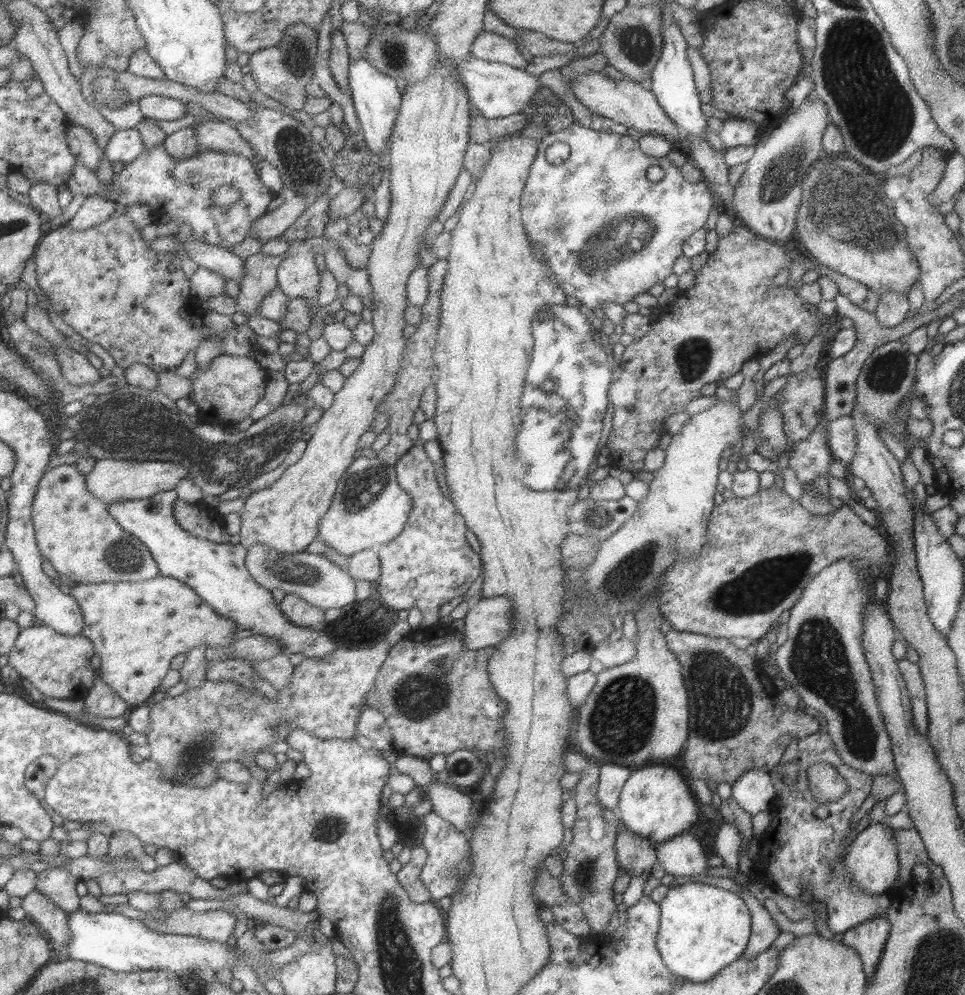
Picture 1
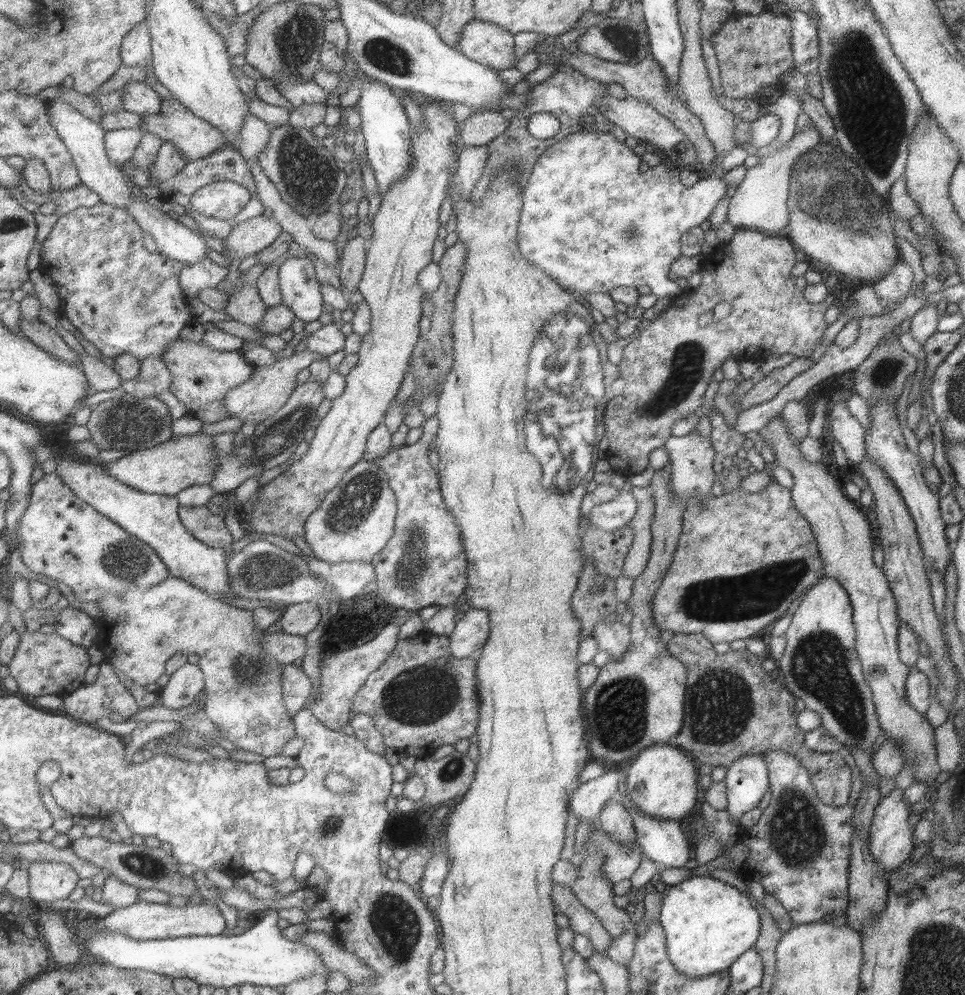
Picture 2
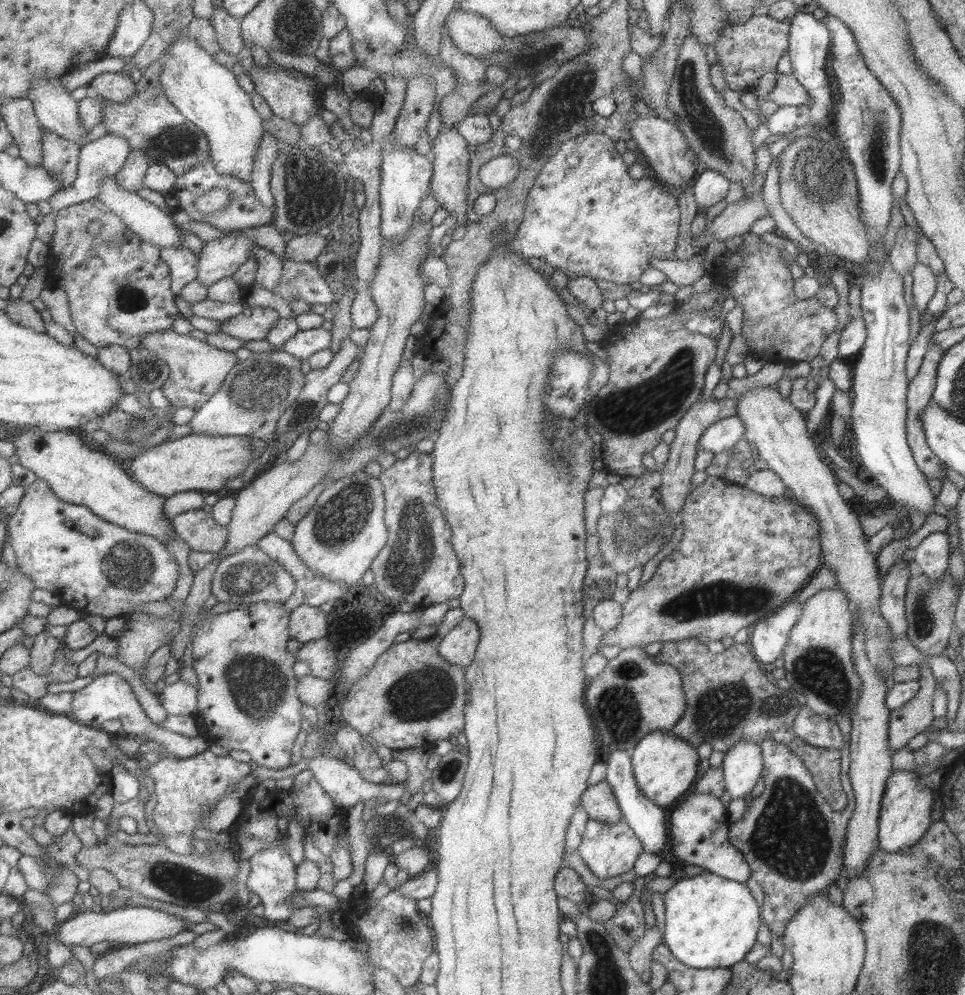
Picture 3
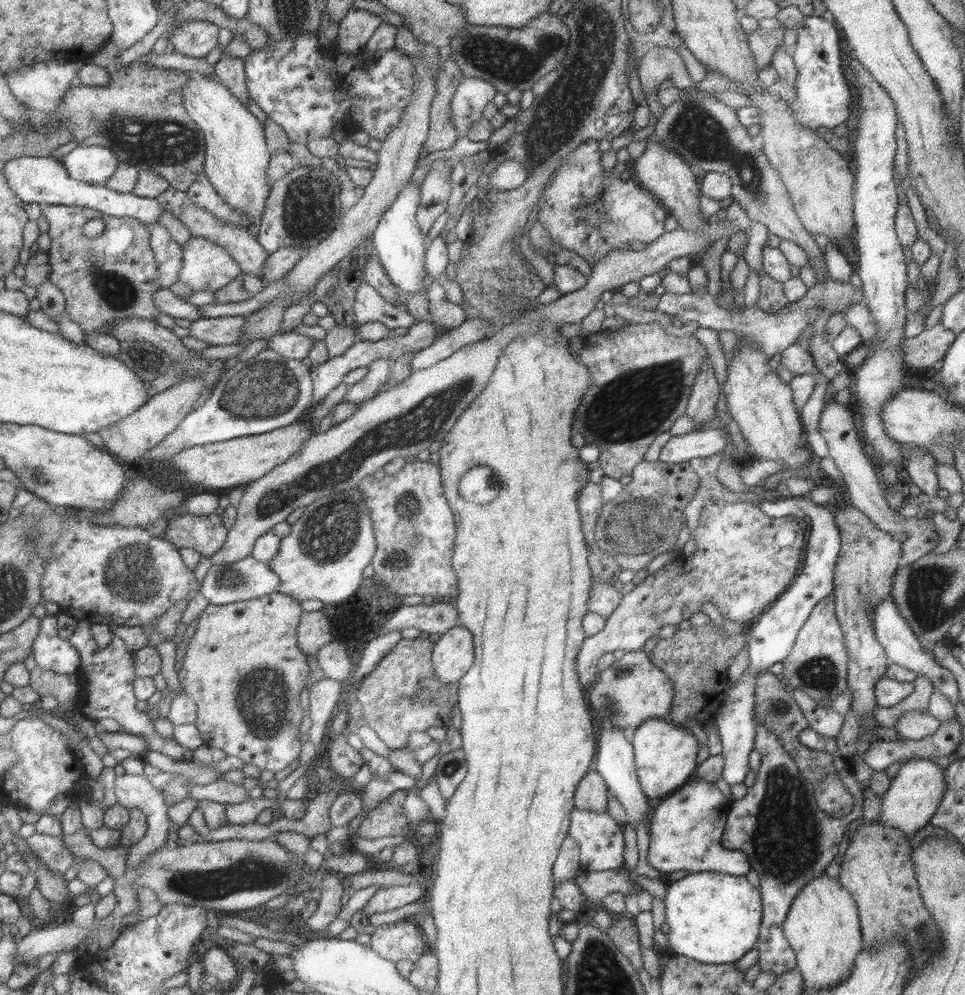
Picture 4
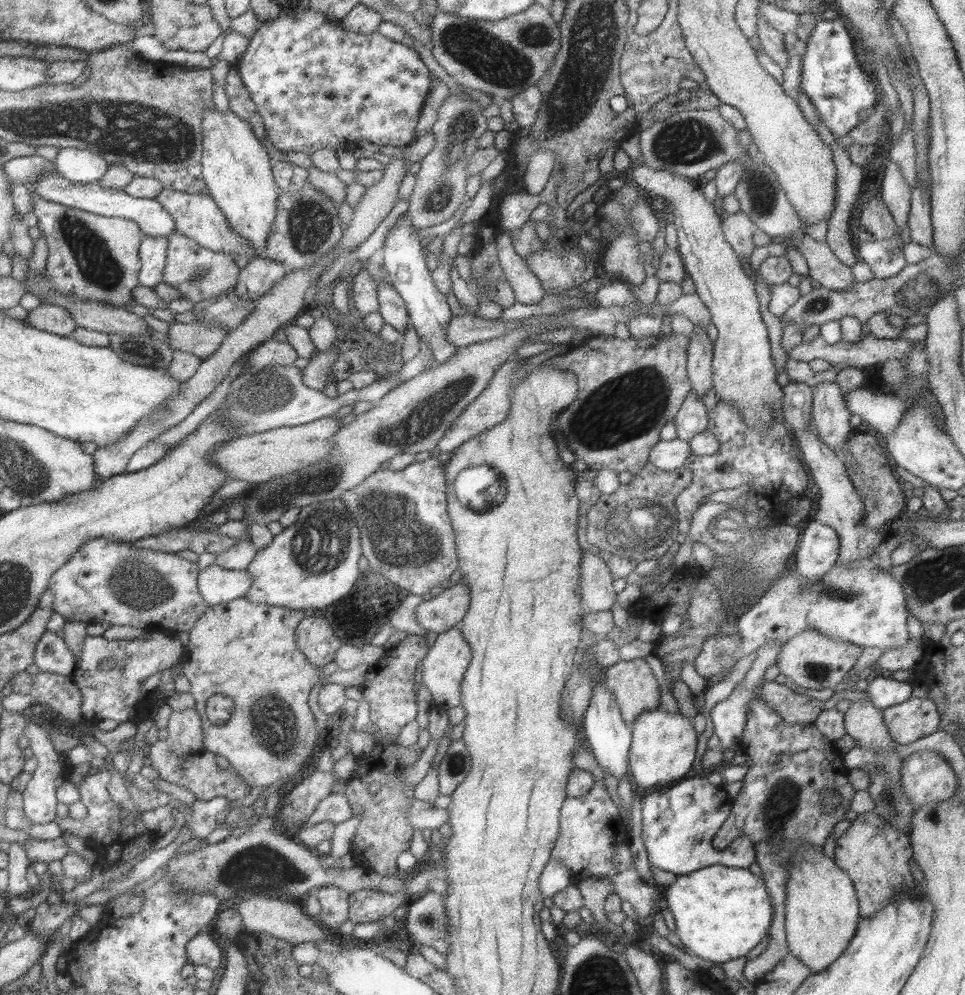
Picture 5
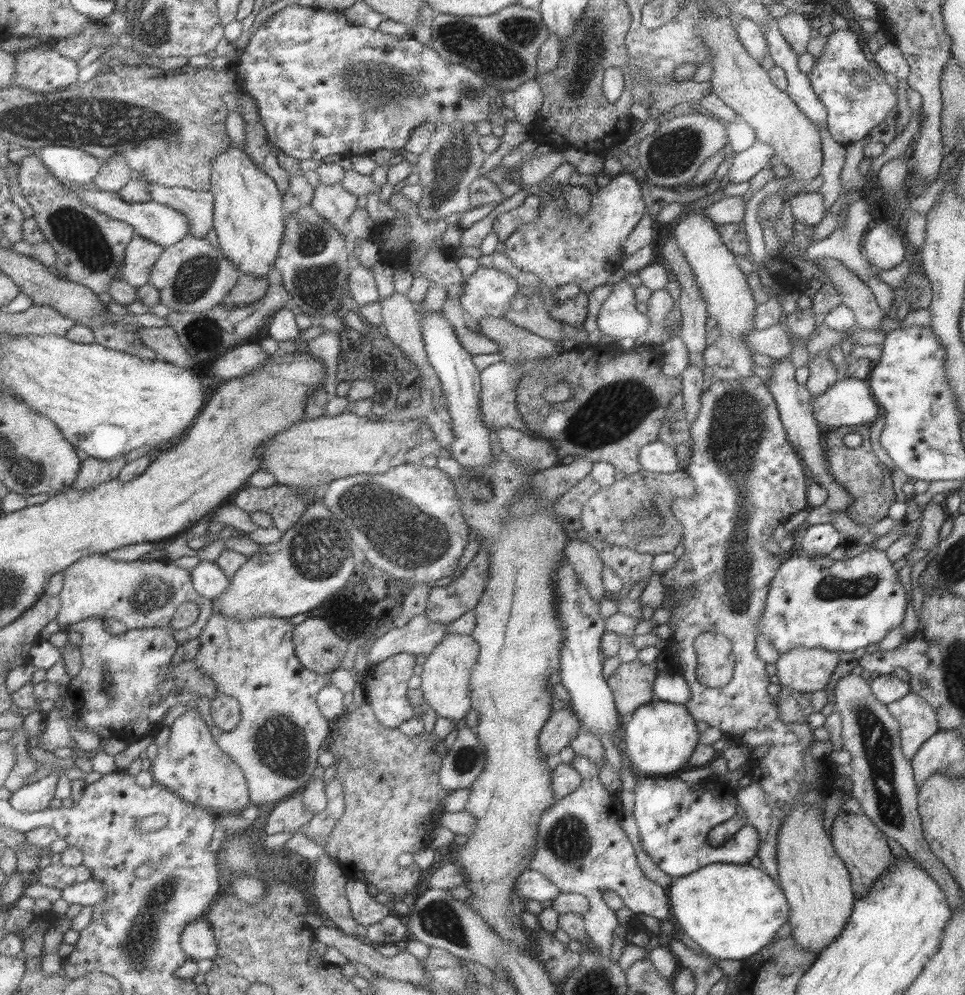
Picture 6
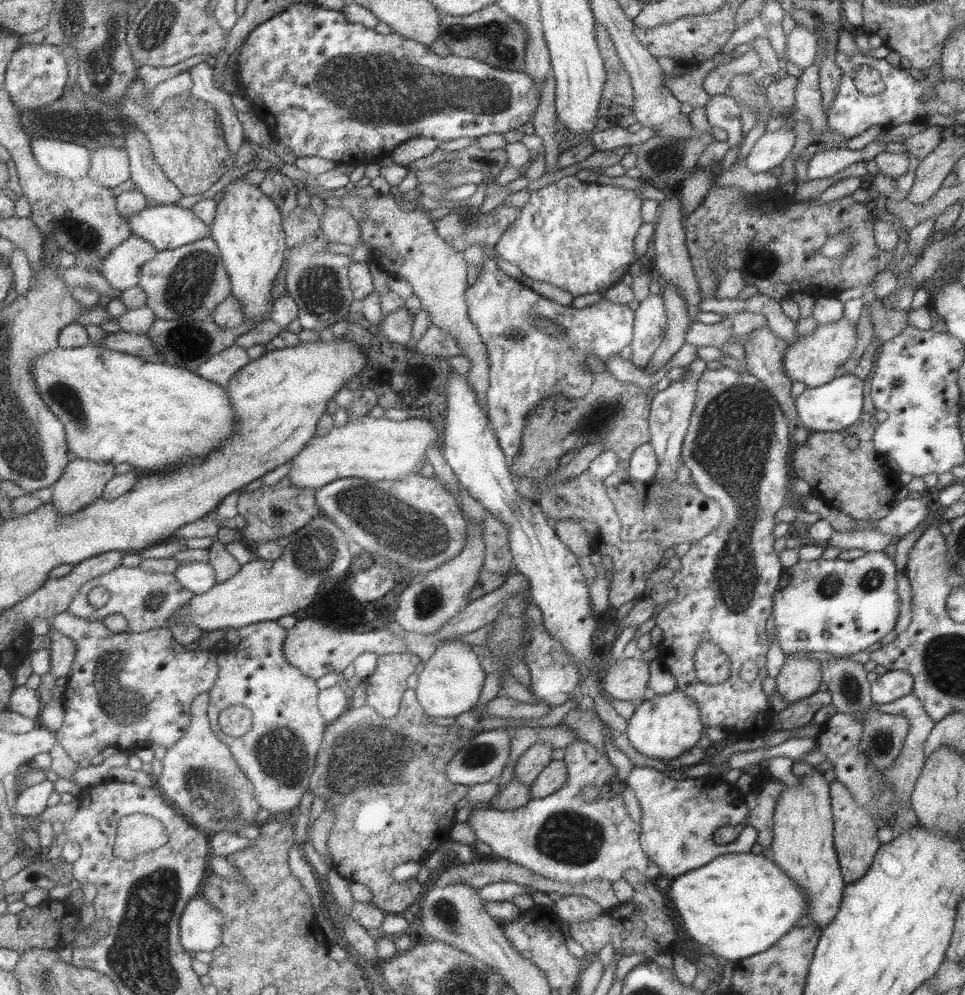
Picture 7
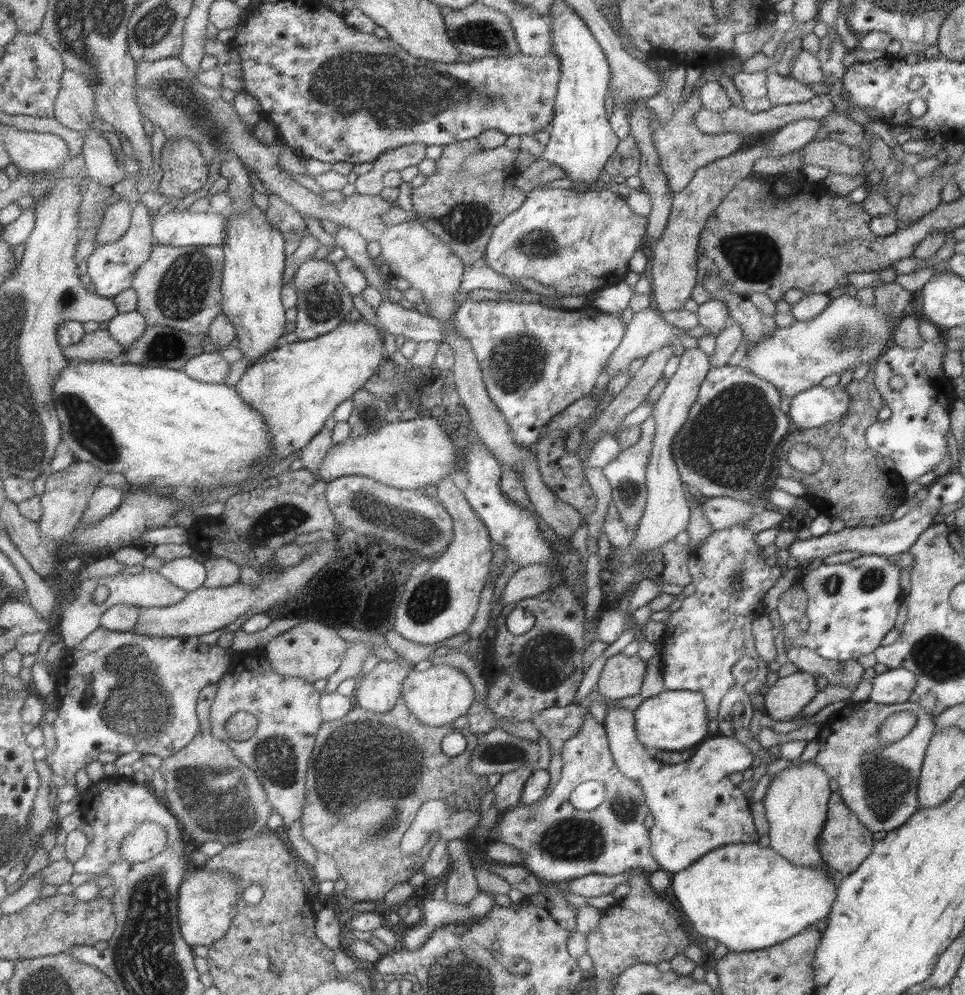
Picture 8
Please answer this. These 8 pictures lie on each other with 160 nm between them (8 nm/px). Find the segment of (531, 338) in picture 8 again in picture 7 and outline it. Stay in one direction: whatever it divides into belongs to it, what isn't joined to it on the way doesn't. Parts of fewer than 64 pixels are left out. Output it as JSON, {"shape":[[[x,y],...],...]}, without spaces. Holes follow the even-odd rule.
{"shape":[[[489,256],[483,258],[483,267],[475,282],[465,289],[467,316],[469,321],[479,334],[481,343],[486,348],[488,362],[488,389],[486,390],[486,415],[490,420],[494,435],[497,437],[500,449],[505,455],[508,465],[513,464],[520,449],[522,434],[528,419],[528,412],[532,412],[536,406],[548,396],[564,396],[569,400],[581,398],[591,388],[593,373],[585,363],[585,356],[591,354],[597,360],[605,363],[613,354],[620,352],[623,346],[629,346],[633,334],[634,311],[627,304],[613,304],[602,297],[595,304],[580,309],[572,306],[561,306],[540,294],[533,292],[530,288],[515,278],[509,278],[499,268],[496,268]],[[531,316],[537,319],[551,321],[563,334],[549,336],[539,332],[531,322]]]}

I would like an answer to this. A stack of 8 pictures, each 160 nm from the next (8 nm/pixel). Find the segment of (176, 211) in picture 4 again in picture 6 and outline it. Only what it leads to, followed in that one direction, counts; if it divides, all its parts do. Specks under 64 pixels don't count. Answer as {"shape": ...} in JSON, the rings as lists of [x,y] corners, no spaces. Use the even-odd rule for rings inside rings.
{"shape":[[[145,179],[145,185],[149,188],[149,197],[152,202],[160,203],[164,206],[172,207],[173,210],[177,210],[180,214],[185,215],[187,222],[189,223],[189,235],[193,238],[205,238],[207,232],[213,230],[213,196],[209,191],[191,191],[181,187],[167,187],[159,186],[153,182],[149,182],[149,179]]]}

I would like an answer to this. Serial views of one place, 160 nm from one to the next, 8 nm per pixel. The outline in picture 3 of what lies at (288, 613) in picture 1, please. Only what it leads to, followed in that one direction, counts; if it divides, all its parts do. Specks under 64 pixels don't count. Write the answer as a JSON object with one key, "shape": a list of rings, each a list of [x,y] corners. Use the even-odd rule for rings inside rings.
{"shape":[[[299,605],[290,610],[288,635],[299,643],[323,638],[327,634],[325,613],[318,607]]]}

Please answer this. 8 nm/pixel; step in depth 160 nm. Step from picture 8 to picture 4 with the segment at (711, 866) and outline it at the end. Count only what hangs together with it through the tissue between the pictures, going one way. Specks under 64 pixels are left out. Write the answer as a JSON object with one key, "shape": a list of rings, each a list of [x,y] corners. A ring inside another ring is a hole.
{"shape":[[[713,871],[695,872],[666,885],[664,918],[669,930],[666,934],[669,950],[701,964],[722,965],[739,960],[757,943],[761,917],[760,890],[752,886],[745,875],[735,876]]]}

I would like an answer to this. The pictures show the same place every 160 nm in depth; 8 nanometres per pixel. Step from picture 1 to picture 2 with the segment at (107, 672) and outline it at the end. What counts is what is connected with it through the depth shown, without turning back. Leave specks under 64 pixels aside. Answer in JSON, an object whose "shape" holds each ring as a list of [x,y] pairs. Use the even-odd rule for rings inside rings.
{"shape":[[[169,576],[160,584],[154,584],[150,588],[141,590],[140,588],[134,588],[129,592],[126,592],[123,596],[120,594],[106,594],[99,602],[98,606],[103,616],[97,619],[100,626],[100,633],[98,636],[97,644],[105,650],[107,661],[106,666],[115,667],[119,672],[125,675],[125,678],[131,680],[131,684],[135,686],[143,686],[143,688],[153,688],[155,683],[164,674],[164,666],[168,661],[168,658],[175,653],[183,653],[184,655],[197,654],[200,658],[199,666],[201,671],[204,672],[204,690],[205,698],[203,701],[203,713],[206,715],[206,719],[215,724],[215,727],[219,729],[220,737],[233,743],[237,749],[246,751],[247,753],[253,753],[261,755],[265,758],[275,757],[281,755],[281,751],[285,750],[286,743],[295,737],[295,728],[293,728],[293,717],[287,714],[287,708],[283,704],[283,694],[281,694],[281,664],[277,664],[275,659],[268,655],[262,647],[263,630],[255,626],[253,621],[253,615],[249,610],[239,609],[229,605],[227,602],[223,602],[217,598],[209,596],[200,587],[193,586],[192,583],[185,582],[185,579],[179,577]]]}

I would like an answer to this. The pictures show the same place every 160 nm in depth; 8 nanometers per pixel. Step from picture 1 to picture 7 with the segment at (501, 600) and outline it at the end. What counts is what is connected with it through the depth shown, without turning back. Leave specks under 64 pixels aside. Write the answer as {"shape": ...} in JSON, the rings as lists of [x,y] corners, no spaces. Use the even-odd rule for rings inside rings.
{"shape":[[[458,639],[441,644],[433,651],[419,673],[414,697],[426,716],[456,718],[463,712],[472,711],[477,705],[486,674],[479,666],[477,655],[464,644],[465,642]]]}

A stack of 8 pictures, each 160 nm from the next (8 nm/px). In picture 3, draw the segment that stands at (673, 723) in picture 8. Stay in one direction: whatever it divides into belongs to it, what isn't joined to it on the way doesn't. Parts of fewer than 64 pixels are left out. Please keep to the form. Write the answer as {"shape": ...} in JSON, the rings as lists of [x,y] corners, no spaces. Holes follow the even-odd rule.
{"shape":[[[653,730],[635,744],[631,762],[635,782],[645,798],[668,811],[683,800],[683,794],[687,794],[694,784],[699,759],[696,748],[681,738],[673,736],[669,731]]]}

